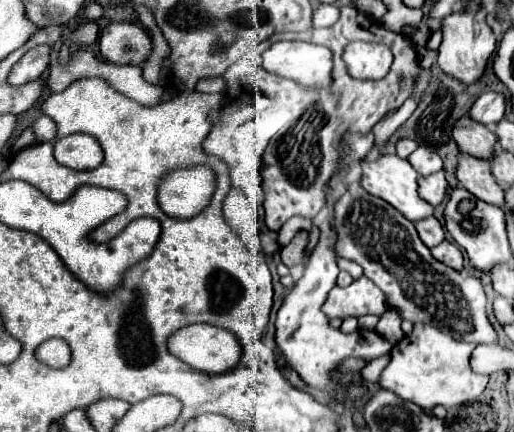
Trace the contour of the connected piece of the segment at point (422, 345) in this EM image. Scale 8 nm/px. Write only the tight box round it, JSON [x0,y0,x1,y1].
[378,324,488,412]

